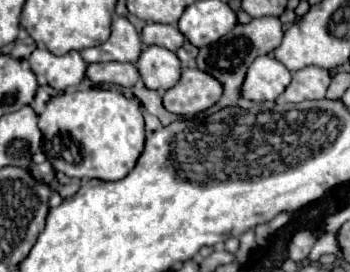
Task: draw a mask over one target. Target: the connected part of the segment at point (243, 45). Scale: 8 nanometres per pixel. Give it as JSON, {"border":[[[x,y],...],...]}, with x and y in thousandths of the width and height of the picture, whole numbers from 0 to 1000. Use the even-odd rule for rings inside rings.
{"border":[[[757,59],[757,66],[729,66],[711,88],[677,88],[643,140],[580,169],[569,184],[563,206],[563,250],[597,279],[609,279],[620,301],[631,301],[637,316],[637,353],[660,368],[660,390],[683,390],[683,375],[694,368],[689,324],[694,324],[694,294],[706,272],[706,243],[746,199],[769,199],[780,191],[809,140],[809,110],[803,110],[803,81],[786,59]]]}

